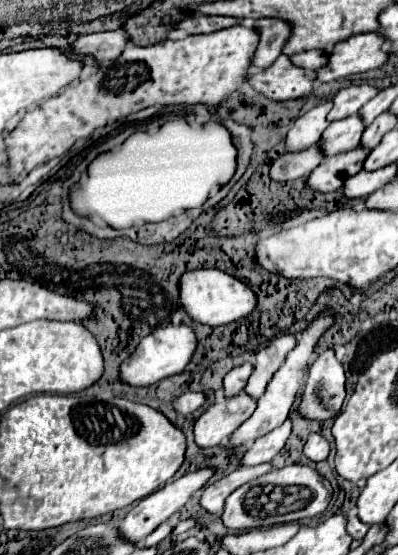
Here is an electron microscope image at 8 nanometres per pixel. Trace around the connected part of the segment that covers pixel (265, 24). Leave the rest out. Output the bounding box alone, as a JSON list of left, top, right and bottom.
[250,20,288,68]

